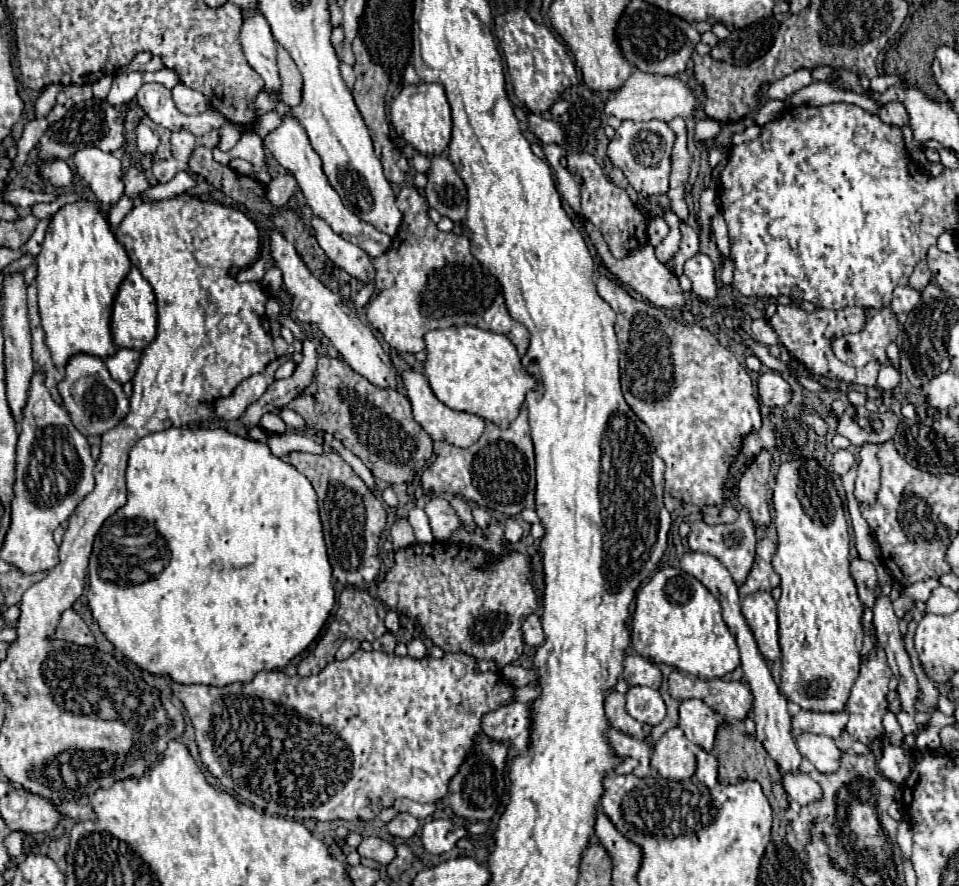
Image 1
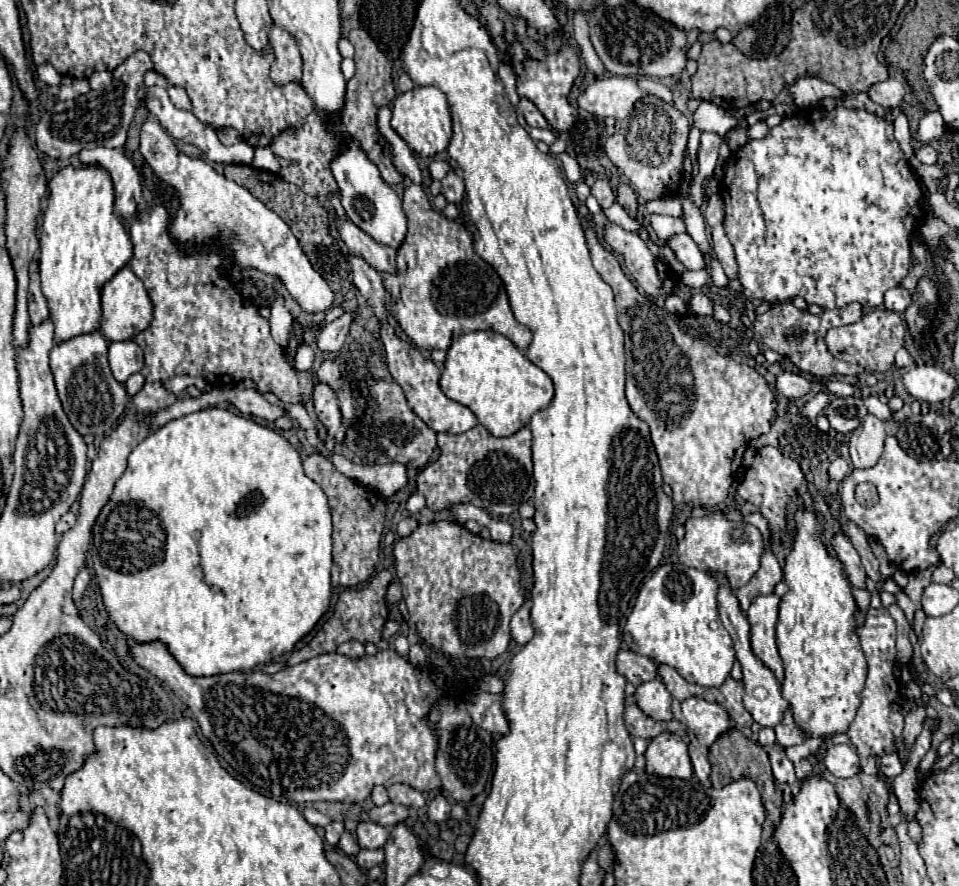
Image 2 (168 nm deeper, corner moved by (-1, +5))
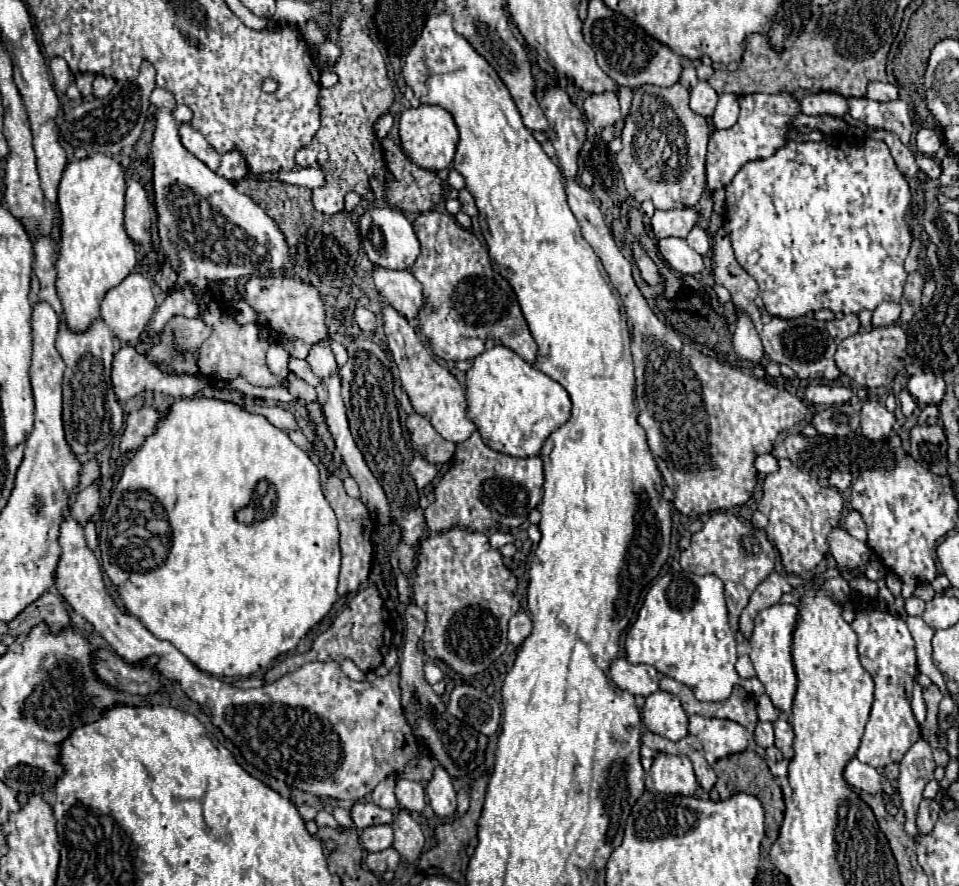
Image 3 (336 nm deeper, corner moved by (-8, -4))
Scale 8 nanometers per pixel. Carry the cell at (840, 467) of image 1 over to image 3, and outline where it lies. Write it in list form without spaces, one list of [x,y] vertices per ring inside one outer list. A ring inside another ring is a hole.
[[[834,472],[834,474],[830,474],[828,482],[830,482],[830,486],[834,486],[836,490],[844,492],[844,490],[850,486],[850,474],[848,474],[848,472]]]

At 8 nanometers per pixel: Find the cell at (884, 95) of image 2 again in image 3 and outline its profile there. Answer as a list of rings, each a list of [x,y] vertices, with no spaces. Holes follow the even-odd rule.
[[[870,82],[868,84],[868,94],[866,98],[876,100],[876,102],[890,102],[898,98],[898,86],[890,82]]]

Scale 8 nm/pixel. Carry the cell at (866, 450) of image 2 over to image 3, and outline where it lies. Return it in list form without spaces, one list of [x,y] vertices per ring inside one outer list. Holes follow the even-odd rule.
[[[866,400],[860,410],[860,426],[862,434],[868,440],[882,440],[892,432],[896,418],[894,412],[890,412],[884,404],[878,400]]]

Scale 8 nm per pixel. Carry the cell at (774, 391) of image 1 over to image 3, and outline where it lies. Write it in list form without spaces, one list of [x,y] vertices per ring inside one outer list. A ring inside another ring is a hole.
[[[808,386],[806,398],[812,404],[824,404],[824,406],[844,404],[852,398],[852,390],[846,386]]]

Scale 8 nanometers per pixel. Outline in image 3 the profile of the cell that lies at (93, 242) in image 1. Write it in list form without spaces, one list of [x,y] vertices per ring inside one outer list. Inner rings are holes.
[[[92,154],[82,160],[72,160],[62,176],[58,188],[60,210],[60,240],[56,260],[56,290],[64,306],[64,318],[76,332],[86,330],[94,318],[100,316],[100,302],[104,294],[118,286],[136,268],[136,250],[124,230],[124,194],[126,194],[126,168],[108,154]]]

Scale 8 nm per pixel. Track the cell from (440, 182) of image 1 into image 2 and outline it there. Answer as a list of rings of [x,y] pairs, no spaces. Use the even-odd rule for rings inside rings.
[[[449,171],[449,173],[441,179],[441,193],[445,195],[447,203],[459,205],[459,203],[463,201],[463,195],[465,195],[463,179],[461,179],[459,175],[455,175],[455,171]]]

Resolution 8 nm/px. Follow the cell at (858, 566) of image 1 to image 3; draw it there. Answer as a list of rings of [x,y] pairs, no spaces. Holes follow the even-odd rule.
[[[836,526],[834,530],[830,530],[828,546],[830,546],[830,552],[832,552],[836,564],[850,570],[852,576],[858,576],[856,568],[864,566],[870,560],[868,544],[858,542],[842,526]]]

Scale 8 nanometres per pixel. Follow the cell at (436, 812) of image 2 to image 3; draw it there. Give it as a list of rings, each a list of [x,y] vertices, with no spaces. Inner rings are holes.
[[[438,764],[434,766],[434,774],[430,782],[426,782],[426,794],[428,794],[432,810],[438,816],[446,818],[456,812],[456,790],[452,786],[452,778]]]

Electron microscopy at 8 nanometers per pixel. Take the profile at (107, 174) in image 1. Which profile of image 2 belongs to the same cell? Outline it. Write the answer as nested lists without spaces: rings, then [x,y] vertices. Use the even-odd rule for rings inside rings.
[[[107,147],[83,149],[79,153],[79,161],[81,165],[99,165],[109,173],[115,189],[115,211],[123,219],[131,219],[141,199],[141,181],[137,169],[123,151]]]

